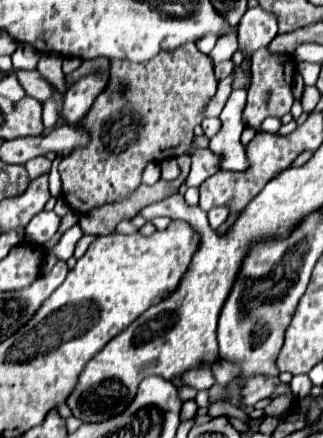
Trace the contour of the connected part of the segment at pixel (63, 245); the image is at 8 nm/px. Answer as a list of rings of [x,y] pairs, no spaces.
[[[73,225],[71,229],[67,229],[63,235],[61,235],[61,239],[55,243],[55,247],[53,247],[53,255],[55,257],[59,257],[59,259],[69,259],[71,255],[73,255],[73,251],[75,251],[75,245],[77,245],[77,241],[83,237],[83,231],[79,229],[79,225]]]

